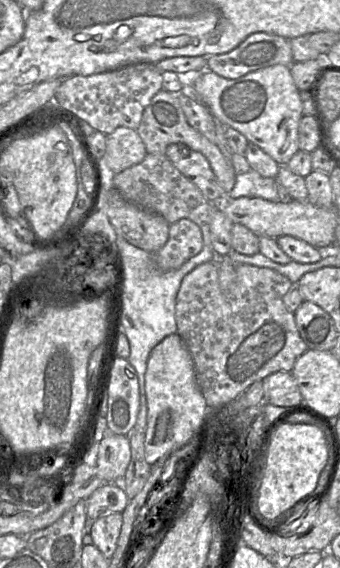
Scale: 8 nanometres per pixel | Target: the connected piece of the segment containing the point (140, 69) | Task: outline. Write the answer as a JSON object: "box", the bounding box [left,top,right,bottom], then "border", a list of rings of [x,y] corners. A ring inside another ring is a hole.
{"box":[53,64,162,136],"border":[[[136,64],[90,76],[65,78],[53,97],[53,105],[67,110],[105,136],[117,128],[137,130],[145,108],[162,90],[162,72],[154,64]]]}

